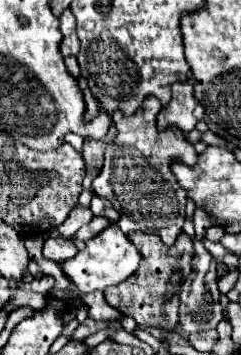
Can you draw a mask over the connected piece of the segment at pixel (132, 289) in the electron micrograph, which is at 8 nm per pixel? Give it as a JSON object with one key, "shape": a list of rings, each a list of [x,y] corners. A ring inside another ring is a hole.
{"shape":[[[133,232],[129,234],[129,240],[137,246],[137,250],[143,256],[141,270],[133,274],[133,278],[121,282],[115,288],[105,290],[105,300],[117,308],[121,314],[131,316],[139,326],[153,326],[161,330],[175,330],[177,326],[177,310],[179,310],[179,298],[177,292],[181,290],[181,282],[189,276],[191,262],[193,262],[193,240],[187,234],[181,234],[177,240],[177,246],[167,248],[157,234],[143,234],[143,232]],[[181,268],[181,280],[177,284],[171,284],[171,274]],[[167,286],[175,286],[175,294],[165,300],[165,290]]]}

